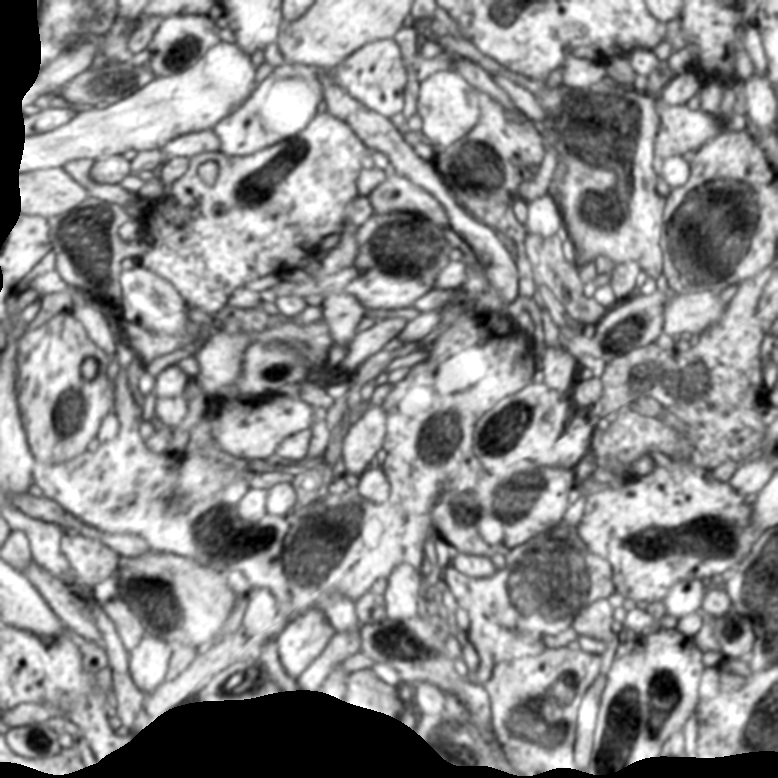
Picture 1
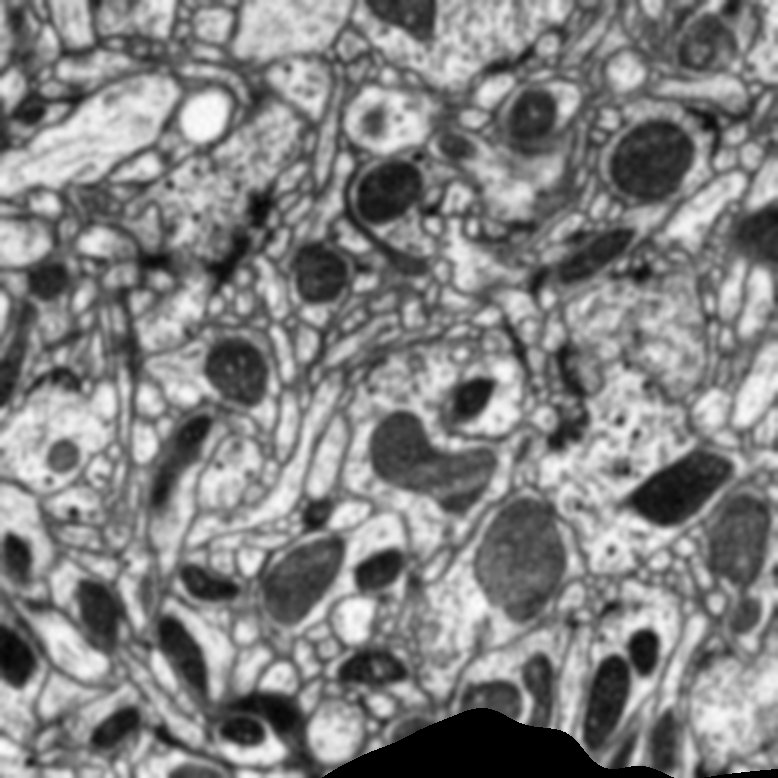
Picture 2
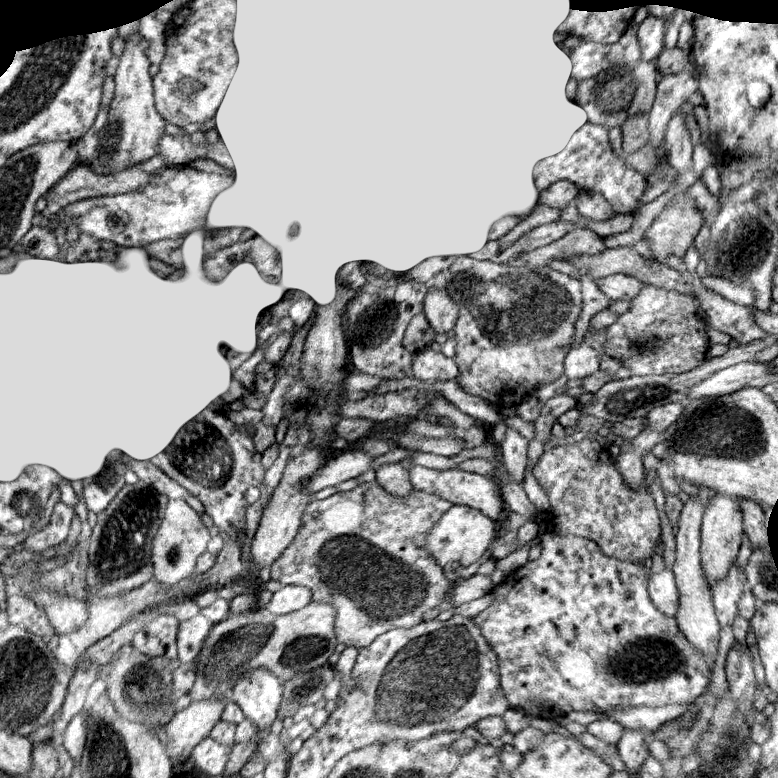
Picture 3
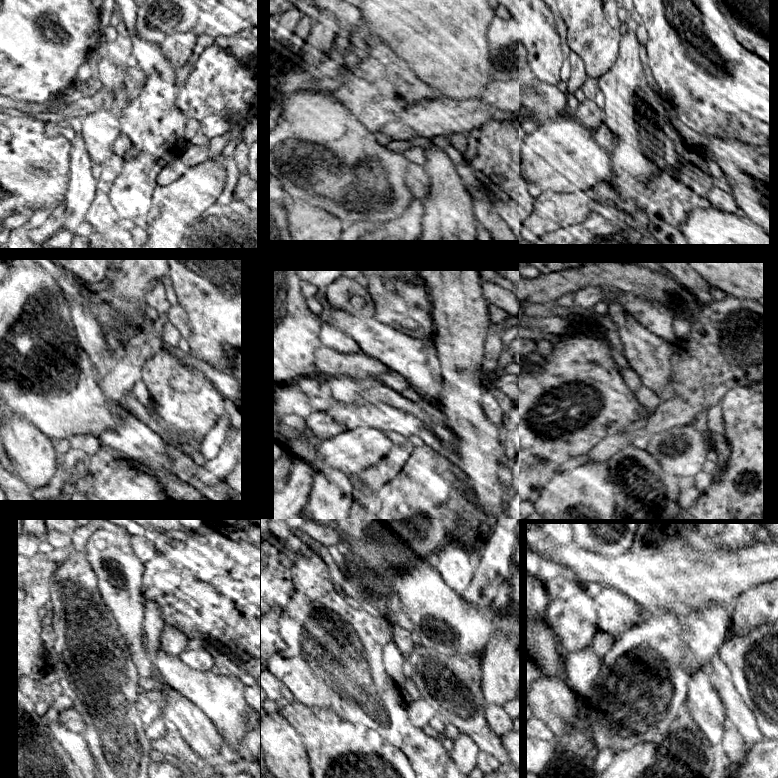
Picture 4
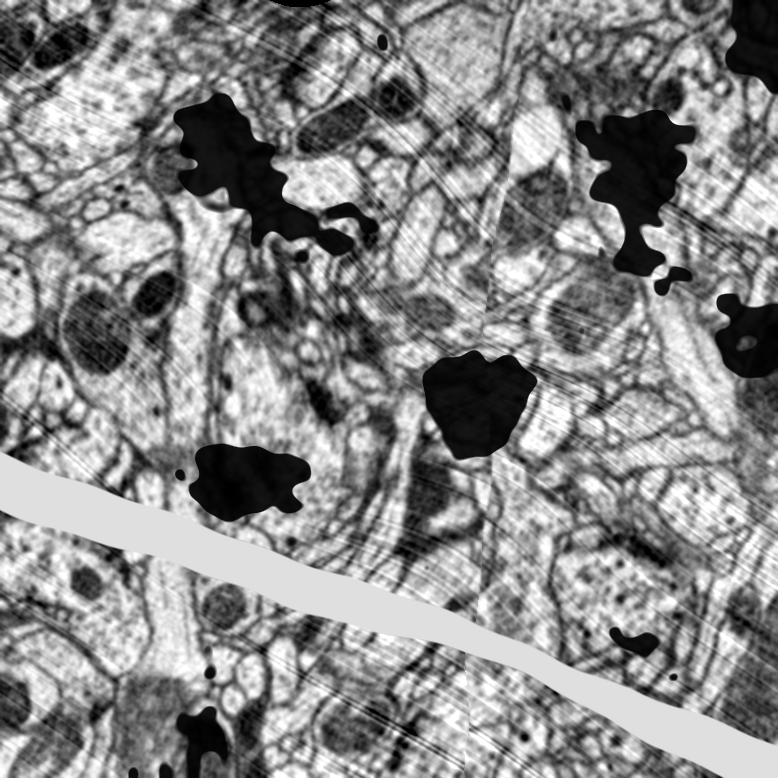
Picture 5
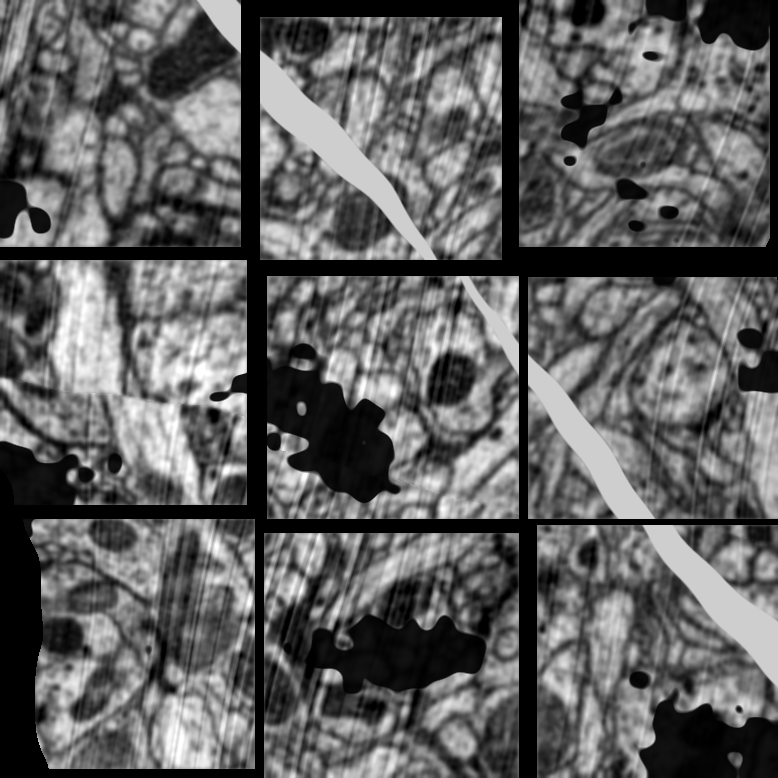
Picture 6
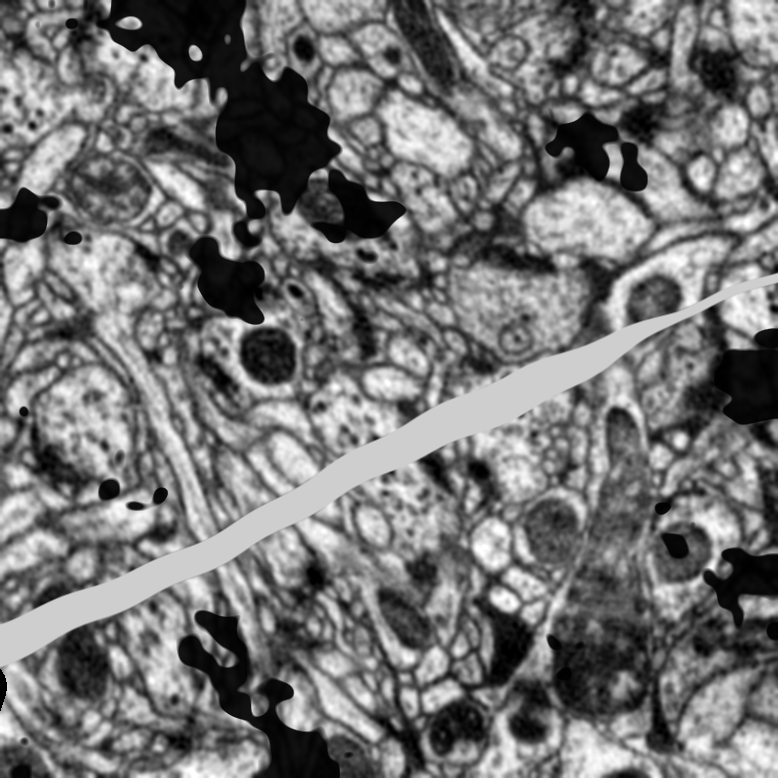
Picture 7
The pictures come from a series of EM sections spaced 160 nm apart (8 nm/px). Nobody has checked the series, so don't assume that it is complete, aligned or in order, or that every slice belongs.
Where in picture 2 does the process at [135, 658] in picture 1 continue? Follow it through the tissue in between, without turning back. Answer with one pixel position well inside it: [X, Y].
[163, 671]

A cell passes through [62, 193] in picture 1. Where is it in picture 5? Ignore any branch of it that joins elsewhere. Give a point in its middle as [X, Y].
[122, 240]

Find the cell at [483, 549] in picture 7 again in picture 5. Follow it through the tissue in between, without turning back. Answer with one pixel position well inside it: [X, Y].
[281, 653]

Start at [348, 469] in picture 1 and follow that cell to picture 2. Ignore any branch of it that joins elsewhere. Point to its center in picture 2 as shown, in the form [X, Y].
[326, 465]

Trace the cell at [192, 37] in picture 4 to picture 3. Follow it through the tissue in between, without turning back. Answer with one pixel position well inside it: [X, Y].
[612, 97]

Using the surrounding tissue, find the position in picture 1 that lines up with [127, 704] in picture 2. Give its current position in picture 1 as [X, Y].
[104, 686]

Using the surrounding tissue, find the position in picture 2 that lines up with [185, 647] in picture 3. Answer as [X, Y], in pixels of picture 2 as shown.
[254, 568]

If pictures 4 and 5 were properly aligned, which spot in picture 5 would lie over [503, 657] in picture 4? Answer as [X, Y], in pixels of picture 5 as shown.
[297, 707]

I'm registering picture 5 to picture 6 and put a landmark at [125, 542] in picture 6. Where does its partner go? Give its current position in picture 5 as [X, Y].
[104, 605]

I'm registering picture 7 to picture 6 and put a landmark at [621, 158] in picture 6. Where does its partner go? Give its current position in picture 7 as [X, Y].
[122, 196]

